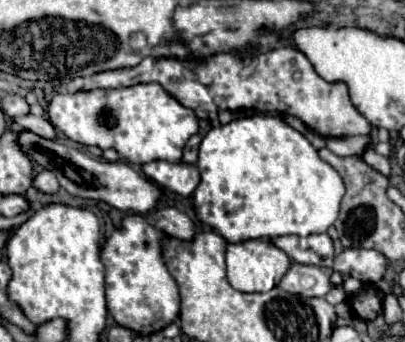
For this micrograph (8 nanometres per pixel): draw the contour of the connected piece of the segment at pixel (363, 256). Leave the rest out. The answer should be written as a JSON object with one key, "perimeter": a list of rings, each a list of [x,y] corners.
{"perimeter":[[[345,249],[341,255],[335,257],[333,263],[333,271],[347,273],[365,283],[375,283],[383,279],[385,267],[385,255],[377,253],[375,249]]]}

